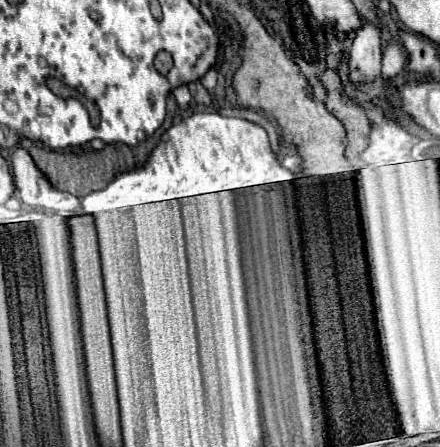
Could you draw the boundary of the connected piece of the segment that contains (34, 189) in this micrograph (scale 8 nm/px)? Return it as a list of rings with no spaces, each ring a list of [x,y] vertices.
[[[24,148],[14,150],[12,170],[14,170],[14,184],[24,204],[42,210],[80,210],[80,200],[68,192],[54,190],[54,186],[34,164],[28,150]]]

